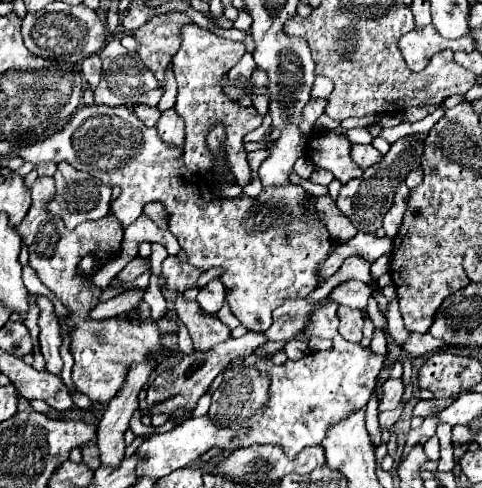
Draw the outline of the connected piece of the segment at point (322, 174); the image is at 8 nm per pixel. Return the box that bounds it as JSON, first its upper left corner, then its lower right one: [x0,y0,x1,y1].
[310,168,333,186]

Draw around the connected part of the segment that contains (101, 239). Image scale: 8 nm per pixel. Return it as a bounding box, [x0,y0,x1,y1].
[17,176,179,402]

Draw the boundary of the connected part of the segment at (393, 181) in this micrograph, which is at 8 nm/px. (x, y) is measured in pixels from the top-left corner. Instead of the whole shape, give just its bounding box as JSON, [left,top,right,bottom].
[337,134,425,232]

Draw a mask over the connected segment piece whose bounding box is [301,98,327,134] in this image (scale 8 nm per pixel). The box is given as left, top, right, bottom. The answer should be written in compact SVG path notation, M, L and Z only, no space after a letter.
M311 98L307 102L307 106L303 108L303 124L301 124L301 132L303 134L313 128L315 120L325 112L325 106L327 106L327 100L325 98Z

